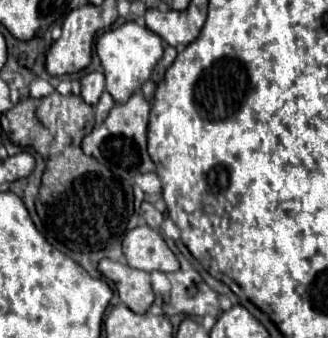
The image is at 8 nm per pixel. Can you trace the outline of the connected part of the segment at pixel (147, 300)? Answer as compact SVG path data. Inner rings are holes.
M101 259L99 271L109 281L115 283L121 303L125 303L135 313L149 311L155 295L153 295L147 271L133 269L129 265L123 265L123 263L111 261L111 259Z

